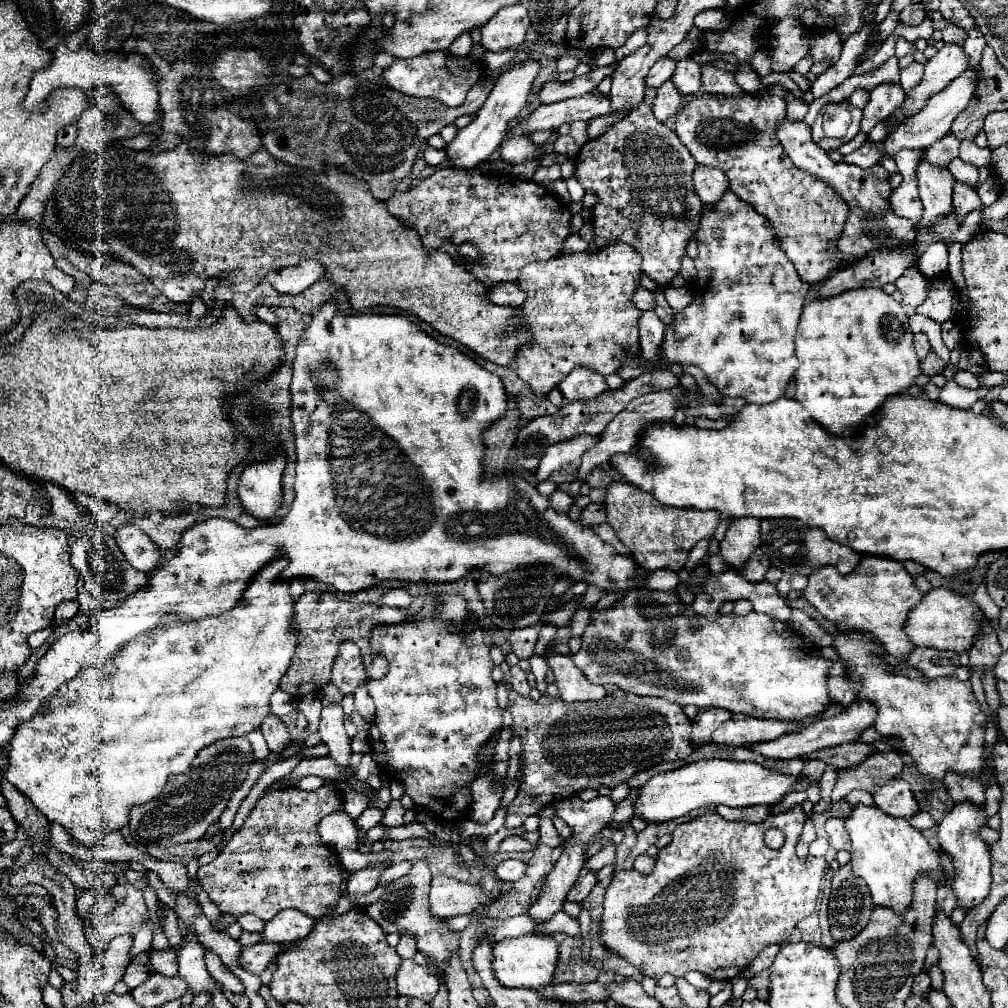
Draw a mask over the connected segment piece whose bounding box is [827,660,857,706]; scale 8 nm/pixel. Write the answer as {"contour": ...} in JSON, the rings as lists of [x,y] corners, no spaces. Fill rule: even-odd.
{"contour":[[[831,660],[831,674],[827,676],[827,688],[829,688],[829,694],[835,702],[841,702],[843,706],[849,706],[851,700],[855,698],[855,690],[853,686],[847,682],[845,678],[845,670],[841,666],[839,660]]]}

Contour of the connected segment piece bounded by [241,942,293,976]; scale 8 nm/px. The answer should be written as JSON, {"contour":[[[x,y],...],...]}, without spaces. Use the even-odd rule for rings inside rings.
{"contour":[[[259,942],[259,944],[253,944],[253,946],[245,946],[241,950],[241,966],[259,976],[271,962],[275,962],[275,958],[285,950],[285,948],[291,948],[293,944],[265,944],[265,942]]]}

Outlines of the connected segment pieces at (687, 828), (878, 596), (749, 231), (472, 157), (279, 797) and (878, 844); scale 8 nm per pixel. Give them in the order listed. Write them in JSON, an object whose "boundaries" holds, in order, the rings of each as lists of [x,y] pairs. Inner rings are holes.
{"boundaries":[[[[795,806],[789,812],[769,816],[757,824],[727,822],[715,812],[679,824],[671,834],[671,844],[661,848],[655,856],[655,868],[651,874],[643,876],[633,868],[613,874],[603,902],[603,944],[655,980],[665,974],[681,978],[691,970],[697,970],[711,980],[731,980],[739,976],[765,946],[783,944],[797,922],[809,916],[815,908],[825,860],[813,856],[807,860],[797,858],[795,846],[805,820],[807,814],[803,808]],[[773,826],[785,834],[785,844],[779,850],[767,848],[763,842],[763,832]]],[[[863,554],[851,574],[839,574],[835,566],[815,568],[809,574],[809,584],[803,590],[803,596],[821,616],[837,624],[839,630],[863,632],[881,642],[885,652],[891,656],[907,656],[913,650],[913,644],[903,632],[903,624],[907,620],[907,612],[921,602],[923,594],[915,588],[913,578],[905,572],[901,562]]],[[[727,190],[727,194],[723,194],[715,206],[703,206],[695,242],[699,250],[695,268],[701,292],[695,292],[691,304],[681,312],[675,312],[673,322],[665,326],[659,358],[645,360],[641,352],[631,354],[631,350],[627,350],[627,354],[623,354],[625,362],[617,370],[619,378],[631,380],[643,372],[667,370],[669,364],[689,364],[701,368],[723,396],[741,396],[751,404],[769,404],[775,398],[781,398],[797,366],[793,340],[809,284],[799,278],[793,262],[787,258],[787,254],[783,254],[775,226],[771,226],[767,218],[763,218],[749,202],[743,202],[731,190]]],[[[529,56],[523,62],[511,64],[505,72],[501,72],[495,78],[495,86],[493,86],[489,98],[485,100],[485,104],[481,106],[481,110],[475,114],[473,122],[469,126],[465,126],[463,130],[459,130],[457,136],[455,136],[455,140],[447,146],[447,158],[449,158],[449,162],[453,166],[465,168],[465,170],[475,168],[481,162],[485,162],[499,148],[501,140],[505,138],[509,122],[515,120],[517,114],[525,108],[527,96],[531,92],[533,80],[535,80],[535,76],[537,76],[539,70],[541,70],[541,62],[535,60],[533,56]]],[[[321,786],[319,790],[311,792],[301,788],[281,788],[267,792],[249,812],[243,828],[231,836],[223,852],[213,862],[199,868],[197,876],[211,902],[217,904],[223,914],[231,914],[235,918],[251,912],[261,920],[271,920],[279,910],[285,908],[301,910],[311,918],[323,916],[325,910],[337,902],[337,892],[345,878],[345,868],[337,862],[333,848],[321,842],[317,826],[323,816],[339,810],[344,810],[344,804],[339,790],[333,786]]],[[[855,804],[849,816],[843,818],[851,836],[851,866],[871,890],[875,906],[889,906],[893,910],[907,910],[911,904],[911,886],[917,874],[929,874],[940,884],[943,880],[938,852],[929,846],[919,830],[905,818],[887,818],[877,806]]]]}

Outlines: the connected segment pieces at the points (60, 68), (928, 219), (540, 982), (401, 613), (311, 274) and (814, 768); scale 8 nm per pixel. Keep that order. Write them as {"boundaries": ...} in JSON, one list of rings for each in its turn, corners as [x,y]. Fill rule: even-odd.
{"boundaries":[[[[83,44],[79,52],[71,52],[65,46],[55,46],[53,54],[55,54],[55,58],[53,58],[51,66],[33,74],[29,92],[23,100],[25,110],[39,110],[39,106],[43,106],[41,102],[55,88],[83,88],[83,90],[91,92],[99,84],[109,84],[113,88],[113,92],[119,94],[121,104],[127,110],[131,110],[139,122],[155,122],[157,120],[155,112],[159,110],[159,102],[157,102],[159,92],[155,88],[155,82],[151,82],[153,78],[149,76],[149,70],[147,70],[149,64],[143,54],[139,54],[135,50],[131,50],[131,54],[119,52],[119,50],[95,54],[87,44]]],[[[927,156],[919,160],[917,166],[919,180],[919,196],[925,206],[923,224],[931,224],[935,218],[947,214],[951,210],[951,194],[953,194],[953,174],[949,170],[939,170],[939,166],[931,166]]],[[[523,934],[515,938],[503,938],[493,946],[493,970],[499,982],[507,988],[531,988],[541,990],[553,982],[553,972],[559,960],[559,942],[545,934]]],[[[305,592],[295,602],[293,628],[299,632],[299,650],[295,652],[287,674],[281,678],[279,688],[283,692],[291,694],[293,698],[299,698],[305,694],[319,694],[323,690],[323,686],[329,682],[331,666],[337,656],[337,646],[343,640],[357,642],[357,646],[361,648],[363,664],[367,668],[367,676],[373,680],[381,678],[387,672],[387,660],[377,656],[369,648],[371,628],[379,626],[379,624],[399,624],[399,622],[407,622],[407,620],[409,620],[407,610],[381,606],[381,604],[355,604],[355,602],[335,598],[331,592]]],[[[303,258],[299,260],[299,264],[283,268],[273,288],[279,294],[301,294],[303,290],[307,290],[313,282],[321,278],[325,278],[321,262],[317,258]]],[[[805,760],[805,766],[803,766],[803,774],[809,778],[809,782],[817,782],[819,778],[821,778],[821,774],[825,772],[825,762],[819,762],[819,760],[815,760],[815,762],[807,762]]]]}

